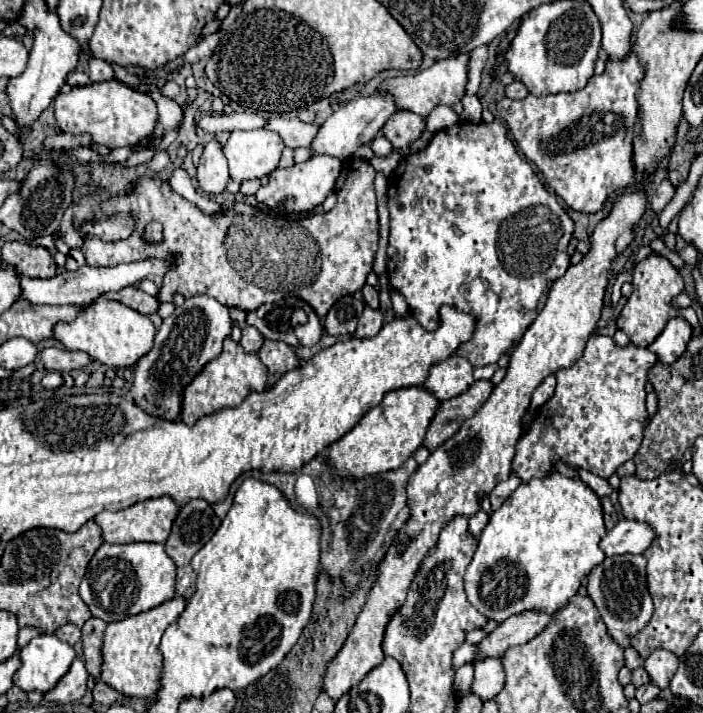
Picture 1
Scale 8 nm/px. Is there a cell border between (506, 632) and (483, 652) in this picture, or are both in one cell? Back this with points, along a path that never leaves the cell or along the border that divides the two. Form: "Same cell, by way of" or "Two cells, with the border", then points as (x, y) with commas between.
Same cell, by way of (494, 642), (488, 649)

